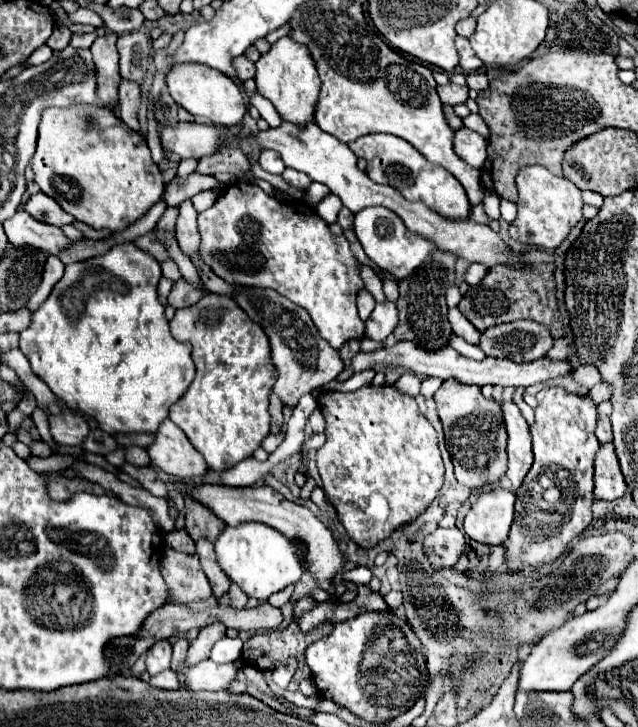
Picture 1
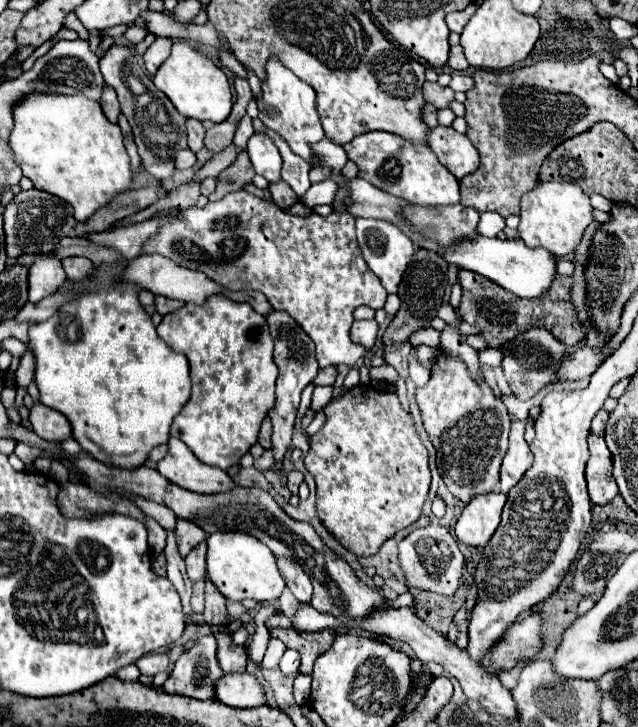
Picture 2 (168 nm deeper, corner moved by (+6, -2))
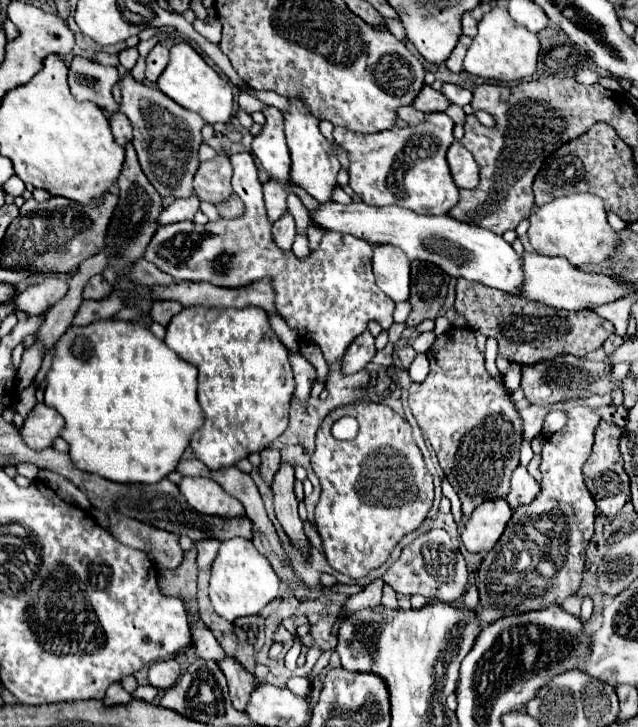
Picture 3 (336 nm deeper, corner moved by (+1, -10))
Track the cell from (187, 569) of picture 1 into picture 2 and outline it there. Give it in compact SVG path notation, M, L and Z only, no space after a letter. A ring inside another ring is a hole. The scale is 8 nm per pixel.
M202 542L200 546L196 546L188 558L186 558L186 566L188 566L188 574L190 580L202 580L206 576L206 542Z

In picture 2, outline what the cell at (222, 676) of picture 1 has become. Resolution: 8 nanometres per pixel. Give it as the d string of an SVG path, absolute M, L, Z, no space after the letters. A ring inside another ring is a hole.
M224 674L216 684L216 696L232 708L258 708L268 704L264 684L254 674Z

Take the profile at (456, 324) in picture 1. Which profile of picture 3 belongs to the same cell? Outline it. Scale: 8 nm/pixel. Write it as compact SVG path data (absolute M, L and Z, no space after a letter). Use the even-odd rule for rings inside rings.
M511 364L509 370L503 374L503 382L505 386L513 392L519 388L519 382L521 382L521 366L519 364Z

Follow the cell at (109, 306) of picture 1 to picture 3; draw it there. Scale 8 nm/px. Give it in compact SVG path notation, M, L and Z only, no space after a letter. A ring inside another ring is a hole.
M107 318L107 320L97 320L87 326L71 326L55 344L55 356L51 370L47 372L47 388L45 388L45 404L55 408L63 418L65 418L65 430L61 432L61 438L69 444L69 456L77 468L85 472L93 472L99 476L105 476L107 480L113 482L157 482L165 478L171 470L175 470L177 460L183 456L183 450L189 446L189 440L193 432L203 424L203 412L197 402L197 368L189 366L185 360L181 360L173 350L165 346L163 340L155 338L153 332L137 322L123 322L117 318ZM81 344L81 358L73 354L73 346Z

